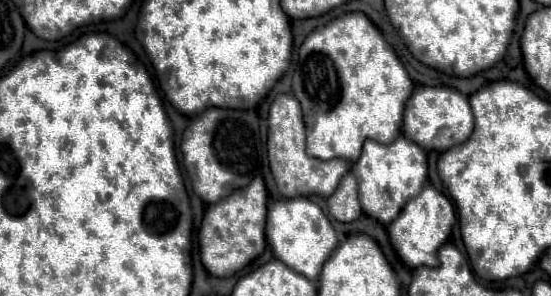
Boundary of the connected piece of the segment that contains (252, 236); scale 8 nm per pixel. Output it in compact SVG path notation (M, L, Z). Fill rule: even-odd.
M261 176L253 178L253 182L245 188L239 188L231 196L223 198L223 202L211 204L205 210L199 230L201 262L207 268L207 272L219 278L227 278L245 268L257 256L261 256L265 250L265 216L267 190Z

